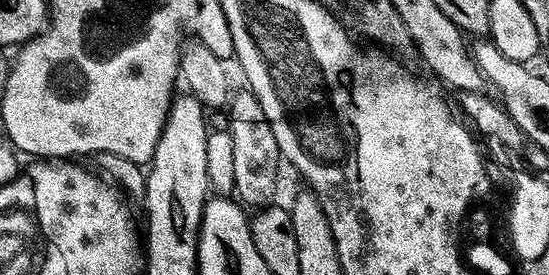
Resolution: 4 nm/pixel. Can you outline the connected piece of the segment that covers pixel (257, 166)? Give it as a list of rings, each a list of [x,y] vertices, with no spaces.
[[[243,89],[238,94],[236,92],[230,100],[228,113],[229,124],[227,127],[231,132],[233,141],[236,198],[248,208],[264,208],[275,199],[273,197],[277,191],[279,163],[282,164],[283,161],[278,143],[275,140],[275,133],[271,131],[270,121],[252,90]]]

